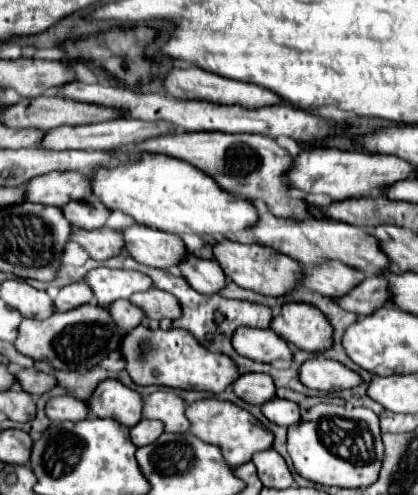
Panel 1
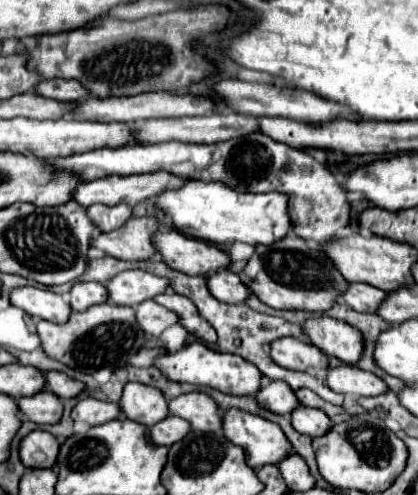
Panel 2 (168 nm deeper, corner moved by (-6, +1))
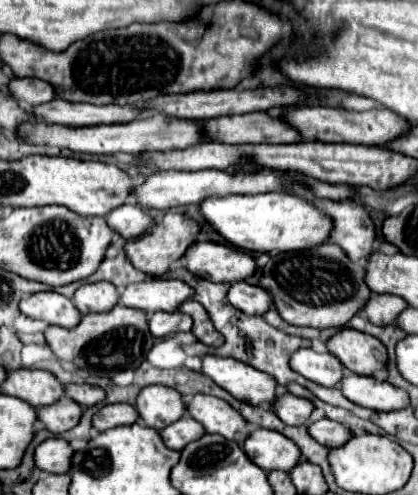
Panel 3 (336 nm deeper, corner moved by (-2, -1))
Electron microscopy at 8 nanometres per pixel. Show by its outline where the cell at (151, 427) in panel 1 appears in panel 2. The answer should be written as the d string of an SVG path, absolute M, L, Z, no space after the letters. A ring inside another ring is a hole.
M167 416L165 420L157 422L151 428L151 440L155 444L171 446L171 442L179 442L179 438L185 438L189 434L191 426L187 426L187 420L179 416Z

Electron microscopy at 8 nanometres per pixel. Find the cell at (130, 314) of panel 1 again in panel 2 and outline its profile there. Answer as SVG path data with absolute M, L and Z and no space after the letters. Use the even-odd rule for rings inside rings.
M147 300L147 302L141 302L137 308L137 322L139 326L151 334L151 336L161 336L161 332L173 324L179 322L179 316L163 306L159 306L157 302L153 300Z

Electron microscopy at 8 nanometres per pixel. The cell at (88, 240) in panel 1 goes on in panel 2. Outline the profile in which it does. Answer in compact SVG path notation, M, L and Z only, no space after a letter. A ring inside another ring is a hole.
M131 218L119 230L99 234L93 246L119 260L149 260L157 252L153 244L155 230L149 218Z

